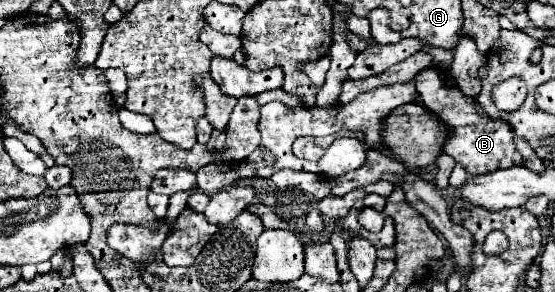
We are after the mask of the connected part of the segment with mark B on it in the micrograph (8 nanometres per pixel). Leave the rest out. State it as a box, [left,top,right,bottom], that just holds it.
[415,67,523,175]

